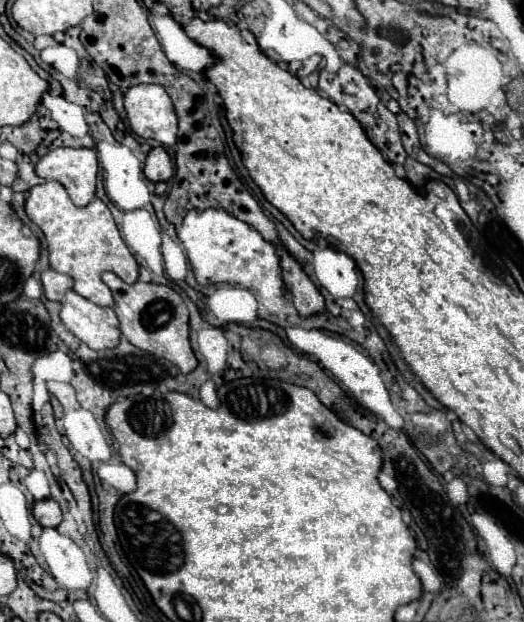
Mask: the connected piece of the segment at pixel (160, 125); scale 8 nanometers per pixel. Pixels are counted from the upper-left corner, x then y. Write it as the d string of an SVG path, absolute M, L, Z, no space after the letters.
M141 83L129 87L125 93L125 111L129 126L135 135L145 137L146 140L157 139L167 147L177 144L178 118L171 99L167 97L167 91L161 85Z

